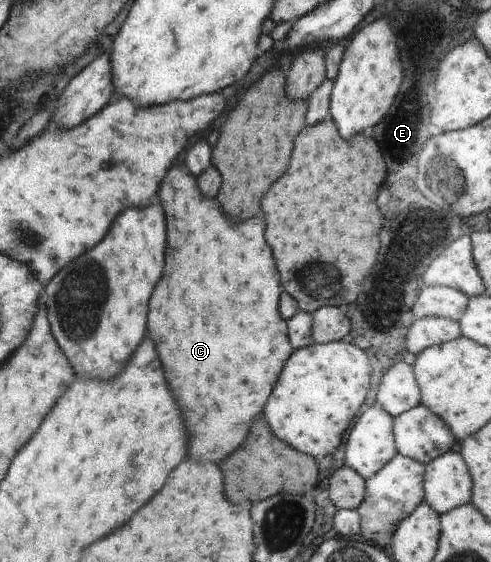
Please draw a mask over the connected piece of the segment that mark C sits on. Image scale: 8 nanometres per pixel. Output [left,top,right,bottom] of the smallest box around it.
[148,163,292,462]

